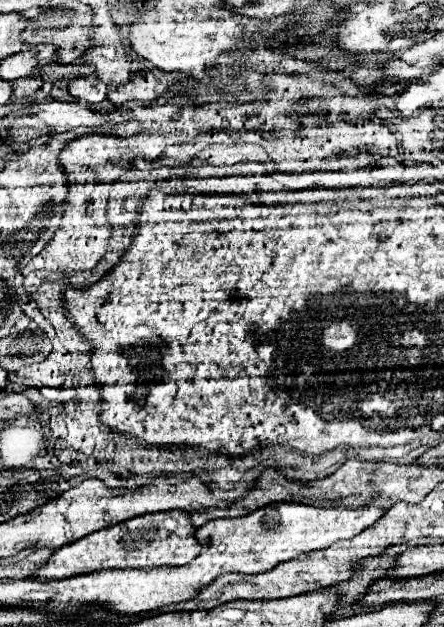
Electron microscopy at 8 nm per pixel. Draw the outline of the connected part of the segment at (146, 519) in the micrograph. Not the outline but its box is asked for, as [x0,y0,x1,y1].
[28,510,200,582]

